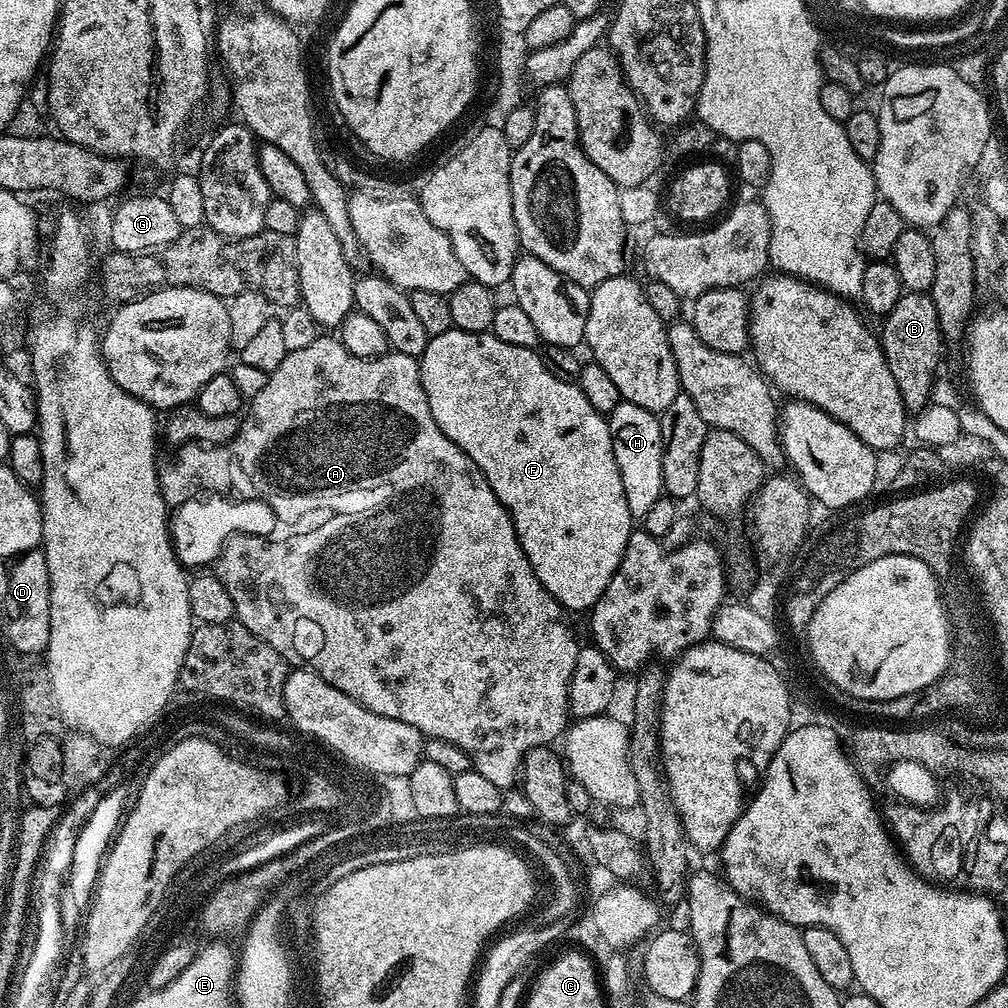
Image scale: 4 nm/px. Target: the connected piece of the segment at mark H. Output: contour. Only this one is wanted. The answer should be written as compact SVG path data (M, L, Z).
M621 402L619 406L607 417L610 438L614 446L614 458L618 462L618 474L622 478L622 494L626 494L626 506L630 506L630 514L634 518L643 518L646 510L658 502L658 498L665 495L662 482L662 430L657 413L647 412L642 406L634 406Z

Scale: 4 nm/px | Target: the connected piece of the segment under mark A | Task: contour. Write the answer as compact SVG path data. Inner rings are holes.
M324 334L321 340L312 340L309 344L302 345L301 348L293 347L288 356L282 358L282 366L278 366L273 372L267 373L268 381L258 390L256 395L251 397L250 403L247 405L240 421L240 430L229 444L214 444L211 446L206 444L182 444L175 449L176 457L165 468L163 465L160 472L160 486L164 489L164 503L168 505L169 509L175 510L193 497L212 493L228 494L231 493L231 488L237 492L235 495L239 499L261 500L268 503L270 509L277 516L274 530L271 530L268 536L243 534L230 536L224 543L222 555L214 564L214 574L226 586L230 598L234 598L235 619L244 624L246 630L250 630L258 638L262 638L270 646L274 646L274 650L278 650L278 654L282 654L285 660L295 662L296 659L300 659L299 663L301 665L307 666L311 671L319 674L323 680L330 682L330 686L342 690L342 694L354 698L354 702L358 702L366 710L370 710L374 714L382 714L386 718L394 718L398 722L406 722L410 726L417 728L425 737L434 740L445 740L454 746L458 746L471 756L472 767L475 772L482 774L482 778L490 778L490 782L494 782L494 786L498 786L502 790L509 789L520 779L520 766L524 762L526 753L531 748L542 748L559 741L562 733L569 727L568 687L570 686L570 678L574 674L574 662L578 651L576 636L572 633L571 622L568 621L570 619L569 613L550 595L546 590L546 586L542 586L542 582L538 582L538 578L534 574L534 570L530 566L530 562L516 537L512 516L504 509L502 502L494 494L490 482L486 482L482 470L478 470L475 462L453 440L446 438L446 434L442 434L438 422L434 422L434 414L430 414L430 402L426 402L426 390L422 386L419 359L415 356L407 356L401 352L391 350L384 356L379 356L376 360L354 358L354 354L350 354L350 350L346 350L346 346L340 343L339 339L332 337L331 340L328 336L331 335Z

